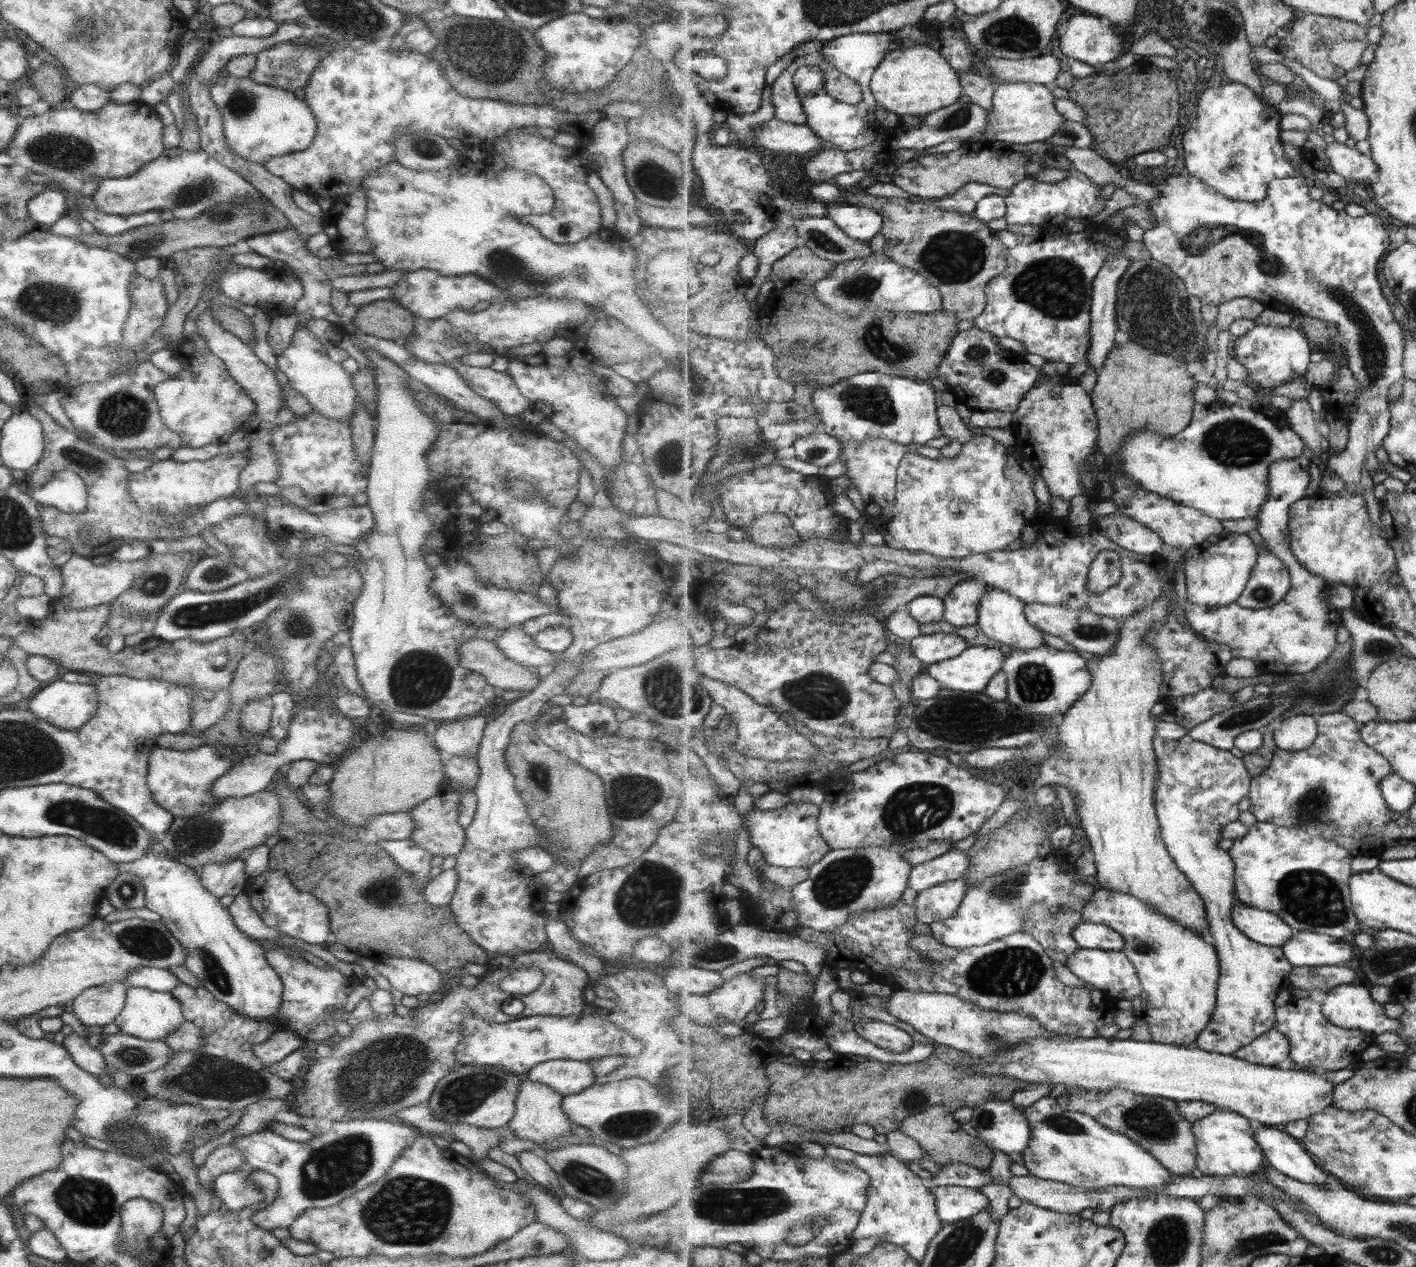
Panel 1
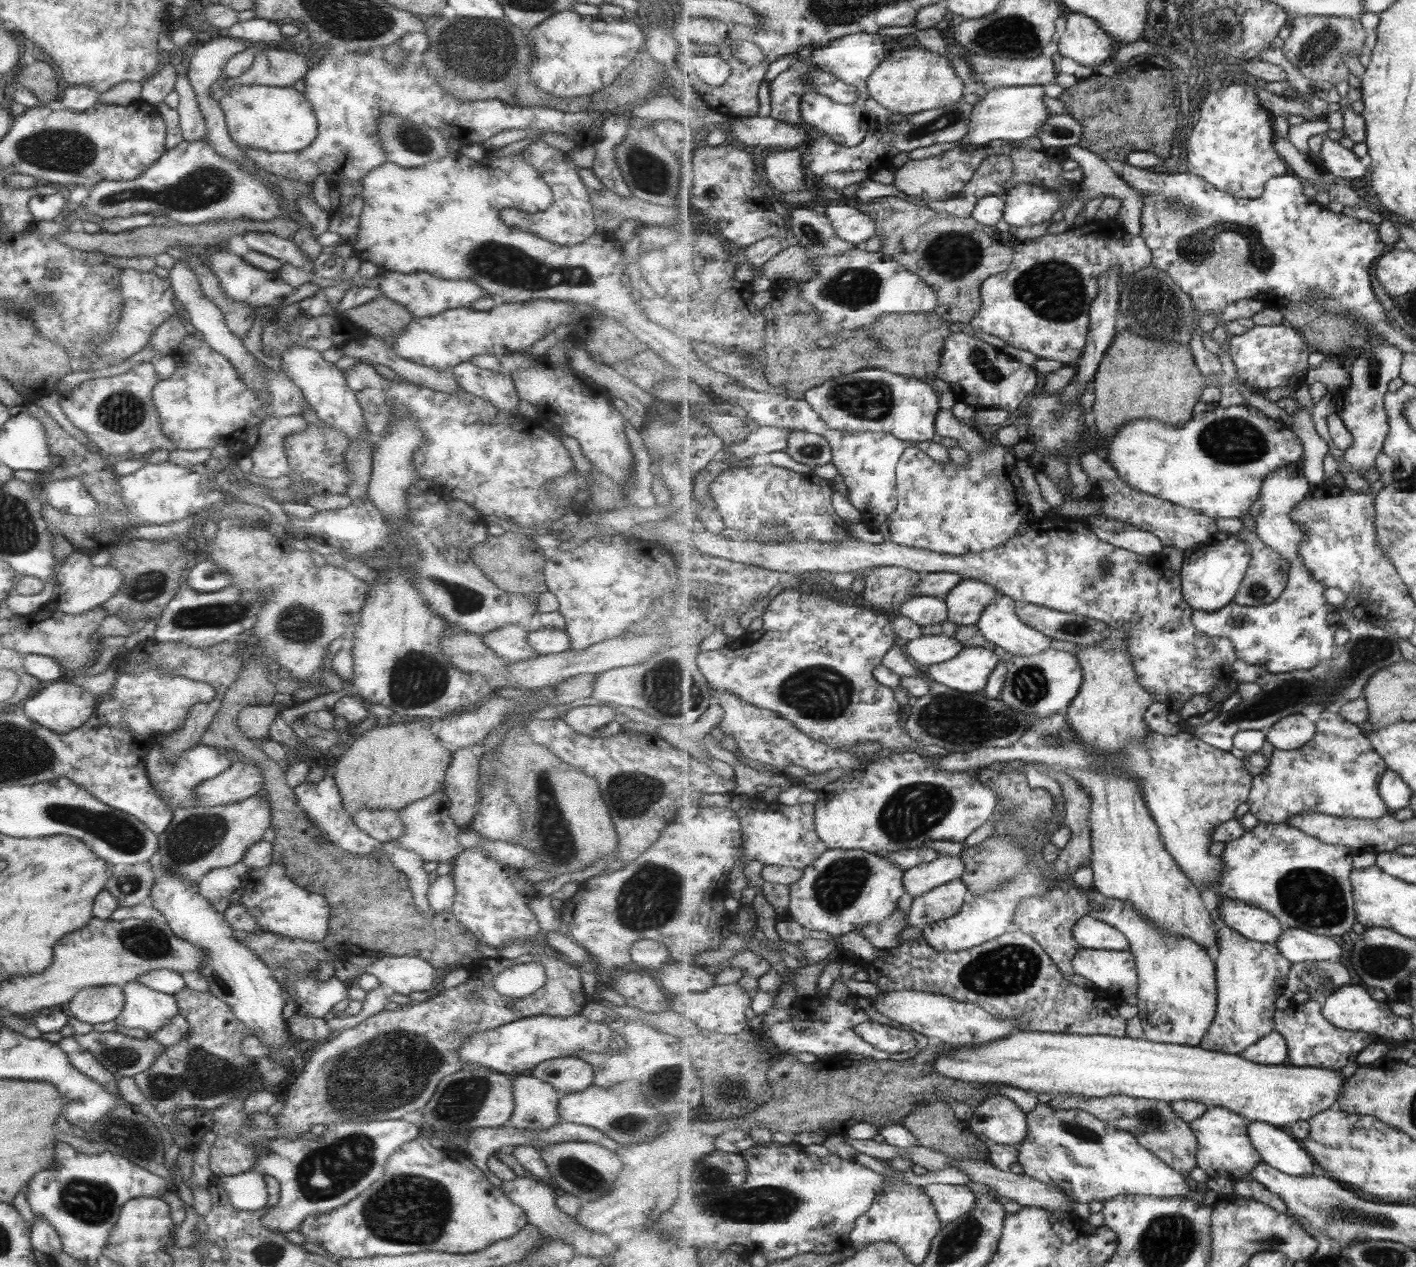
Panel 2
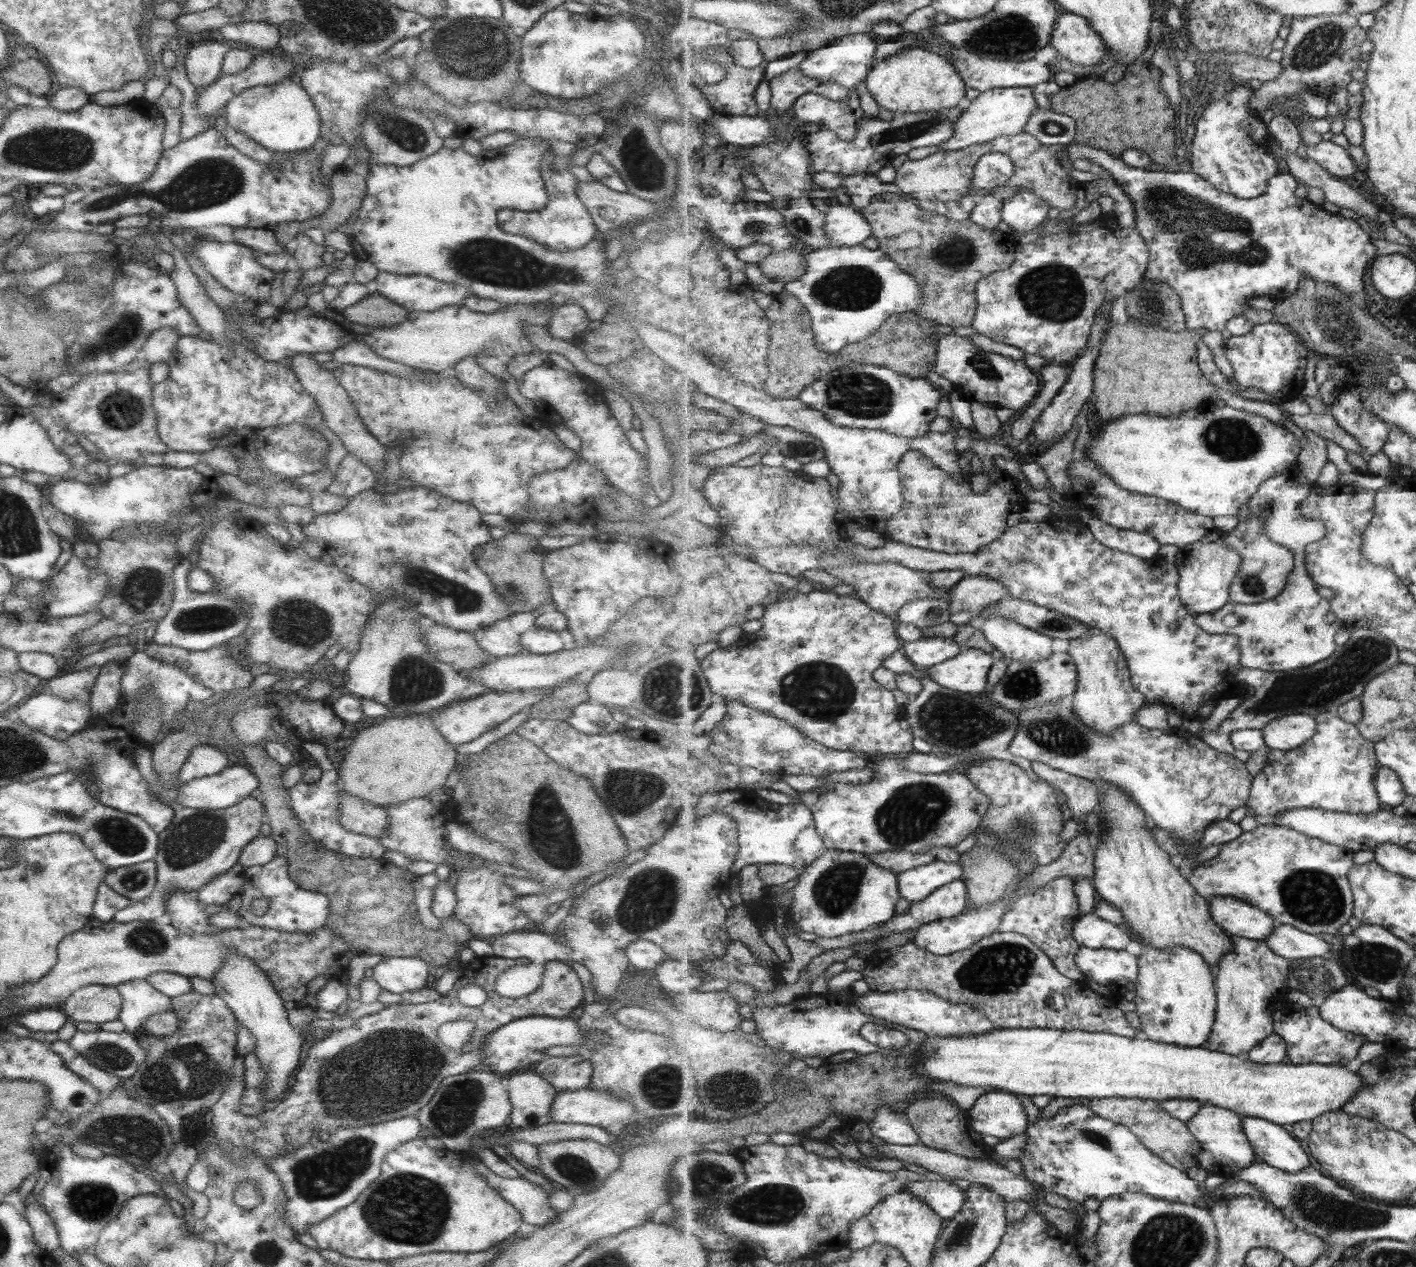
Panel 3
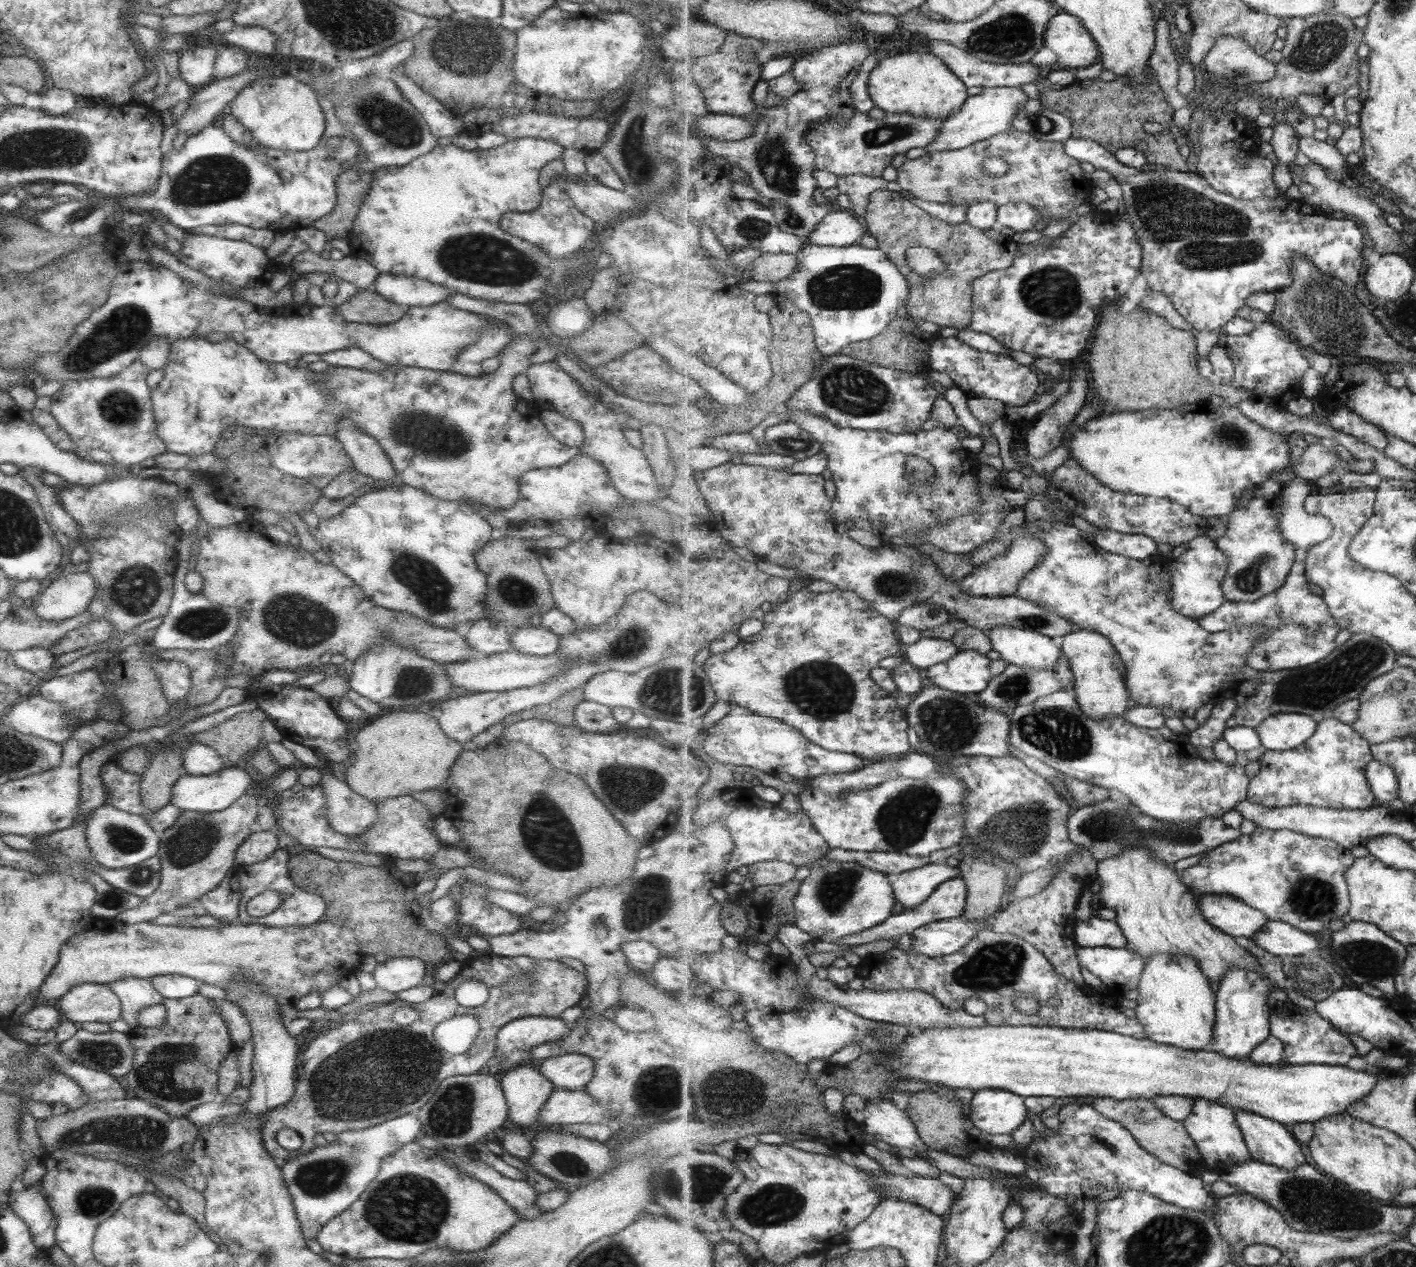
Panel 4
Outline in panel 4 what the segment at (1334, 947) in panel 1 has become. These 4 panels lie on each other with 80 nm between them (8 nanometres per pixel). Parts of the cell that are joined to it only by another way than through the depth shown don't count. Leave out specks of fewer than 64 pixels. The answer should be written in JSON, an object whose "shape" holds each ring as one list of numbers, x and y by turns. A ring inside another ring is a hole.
{"shape":[[1280,920,1267,921,1266,929,1253,940,1267,952,1286,959,1309,955,1319,948,1319,940,1313,934]]}

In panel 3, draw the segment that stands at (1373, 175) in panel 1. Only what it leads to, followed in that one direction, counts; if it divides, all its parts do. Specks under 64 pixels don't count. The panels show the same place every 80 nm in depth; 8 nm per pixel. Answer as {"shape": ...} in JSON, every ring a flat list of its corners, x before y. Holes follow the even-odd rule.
{"shape":[[1329,140,1305,145,1308,158,1318,162,1335,177,1349,177,1357,172,1357,163,1349,157,1349,152,1343,146,1338,146]]}

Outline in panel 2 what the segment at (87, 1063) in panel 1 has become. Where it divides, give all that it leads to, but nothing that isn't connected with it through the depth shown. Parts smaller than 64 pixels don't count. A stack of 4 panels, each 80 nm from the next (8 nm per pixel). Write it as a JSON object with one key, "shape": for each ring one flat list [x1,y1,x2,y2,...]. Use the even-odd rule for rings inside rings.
{"shape":[[69,1036,61,1037,56,1045,67,1055,68,1063,101,1087,114,1083,116,1078,90,1053,80,1047,77,1041]]}

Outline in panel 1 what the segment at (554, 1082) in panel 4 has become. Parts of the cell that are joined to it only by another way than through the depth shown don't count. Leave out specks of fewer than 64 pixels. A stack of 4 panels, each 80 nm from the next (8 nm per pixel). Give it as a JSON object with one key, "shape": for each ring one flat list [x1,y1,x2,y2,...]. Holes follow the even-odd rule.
{"shape":[[550,1060,540,1062,522,1076,523,1080,551,1087,563,1097,594,1084,592,1068,585,1061]]}

